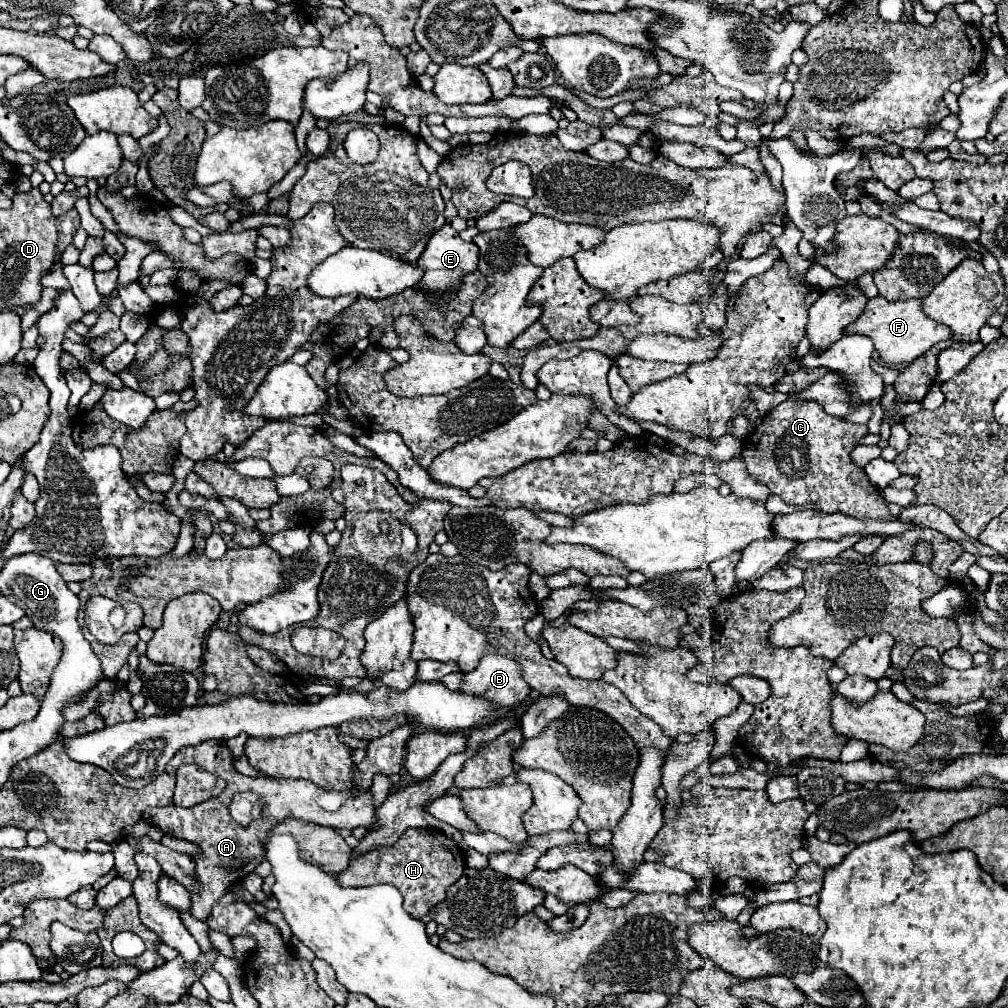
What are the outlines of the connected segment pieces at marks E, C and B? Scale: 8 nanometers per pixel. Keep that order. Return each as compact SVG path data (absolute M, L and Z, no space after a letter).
M445 225L445 227L441 227L439 231L433 233L433 237L429 239L429 245L425 247L423 255L417 261L417 265L425 271L419 287L425 289L429 293L429 299L435 305L441 307L451 297L451 293L459 287L461 279L467 273L477 269L477 263L479 263L479 249L477 249L477 245L473 241L463 241L459 237L459 233L451 225Z
M793 393L789 395L787 401L777 405L773 411L769 411L763 417L763 423L755 427L755 431L745 439L745 465L747 471L767 485L771 493L779 495L785 503L789 505L805 505L805 503L817 503L823 513L843 513L851 515L855 519L867 521L867 519L895 519L895 515L889 513L887 501L883 499L881 491L877 491L869 481L867 475L863 473L863 467L855 465L851 461L851 451L857 445L857 439L867 435L867 425L853 425L845 419L831 417L823 411L823 407L815 401L805 401L805 403L795 403Z
M485 655L475 671L463 673L459 691L487 697L487 701L511 709L525 701L531 687L523 681L519 663L501 655Z

